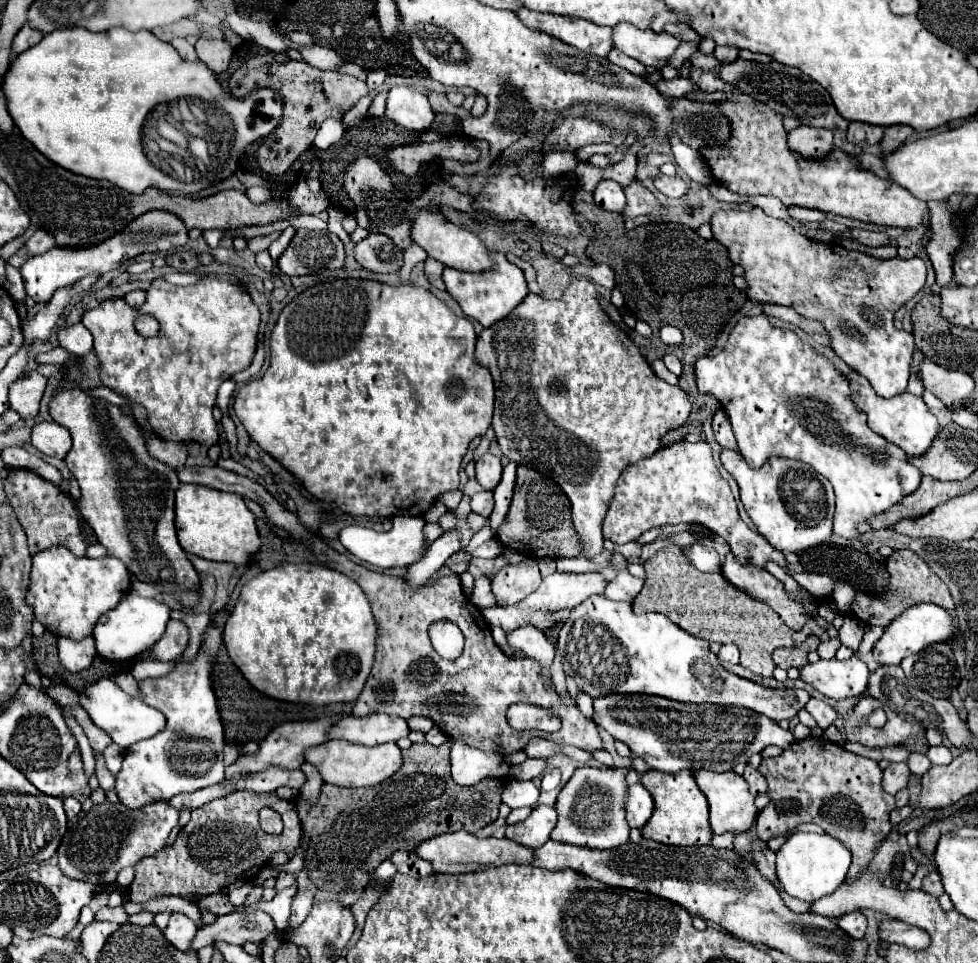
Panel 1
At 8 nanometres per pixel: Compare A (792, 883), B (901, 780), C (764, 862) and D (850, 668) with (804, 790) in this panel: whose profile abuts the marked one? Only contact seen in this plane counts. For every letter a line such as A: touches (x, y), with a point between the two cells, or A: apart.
A: touches (846, 847)
B: touches (883, 788)
C: touches (757, 833)
D: apart

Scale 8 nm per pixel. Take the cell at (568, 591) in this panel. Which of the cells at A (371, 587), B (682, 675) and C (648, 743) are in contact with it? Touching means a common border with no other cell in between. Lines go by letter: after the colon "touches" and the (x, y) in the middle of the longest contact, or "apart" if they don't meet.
A: touches (485, 619)
B: touches (581, 603)
C: apart

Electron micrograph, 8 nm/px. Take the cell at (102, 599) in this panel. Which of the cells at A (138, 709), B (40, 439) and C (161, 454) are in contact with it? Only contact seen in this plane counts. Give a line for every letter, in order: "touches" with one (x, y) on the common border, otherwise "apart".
A: apart
B: apart
C: apart

